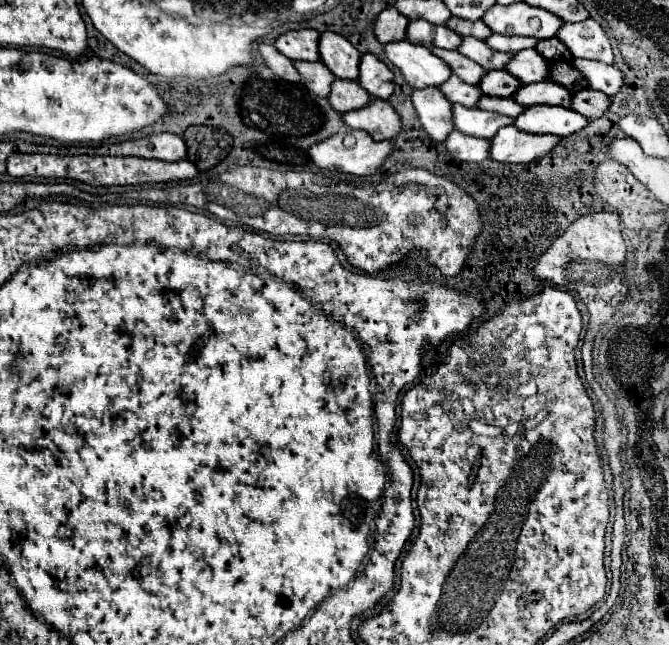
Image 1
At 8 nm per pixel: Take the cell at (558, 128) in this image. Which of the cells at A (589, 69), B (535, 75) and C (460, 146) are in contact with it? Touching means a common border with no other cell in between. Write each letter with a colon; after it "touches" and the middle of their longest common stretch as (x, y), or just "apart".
A: apart
B: apart
C: apart

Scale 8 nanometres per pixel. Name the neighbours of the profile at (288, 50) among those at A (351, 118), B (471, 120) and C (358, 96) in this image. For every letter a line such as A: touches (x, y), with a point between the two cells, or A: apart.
A: apart
B: apart
C: apart

